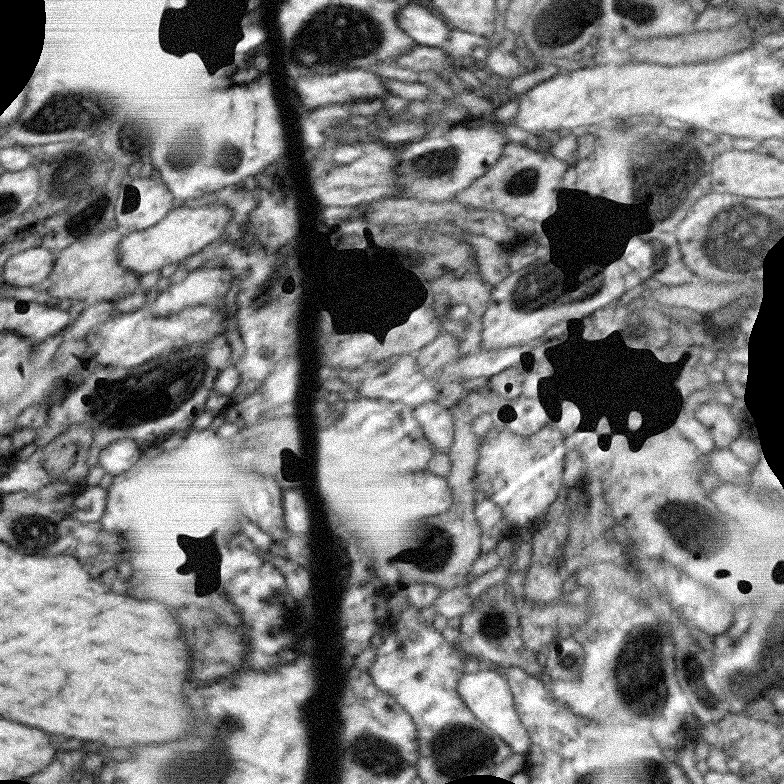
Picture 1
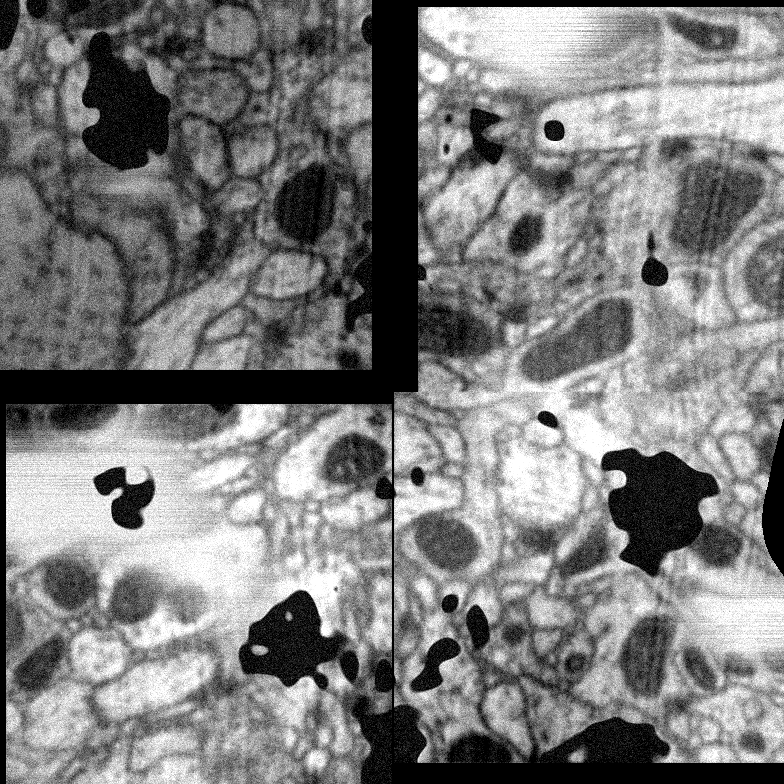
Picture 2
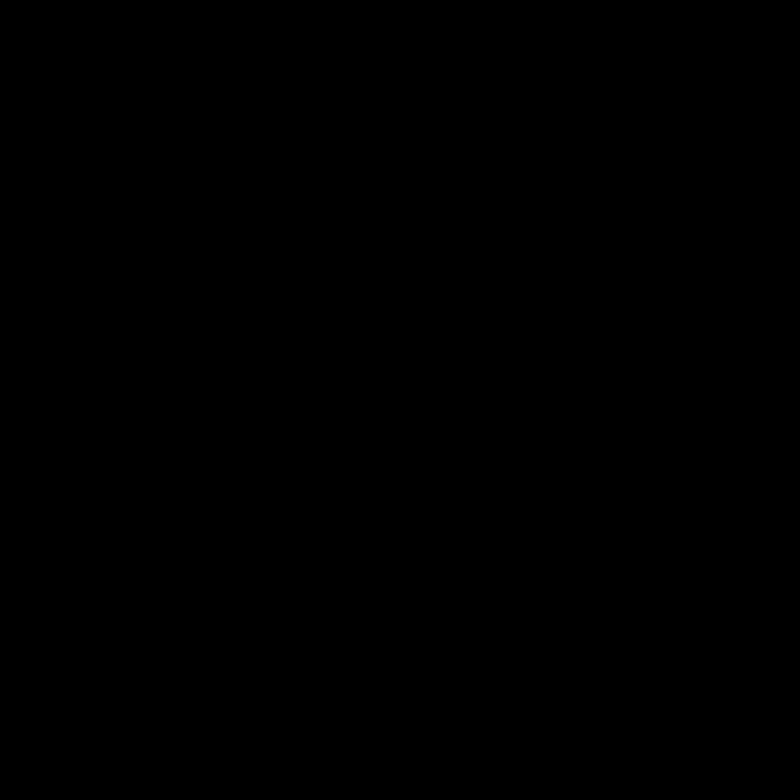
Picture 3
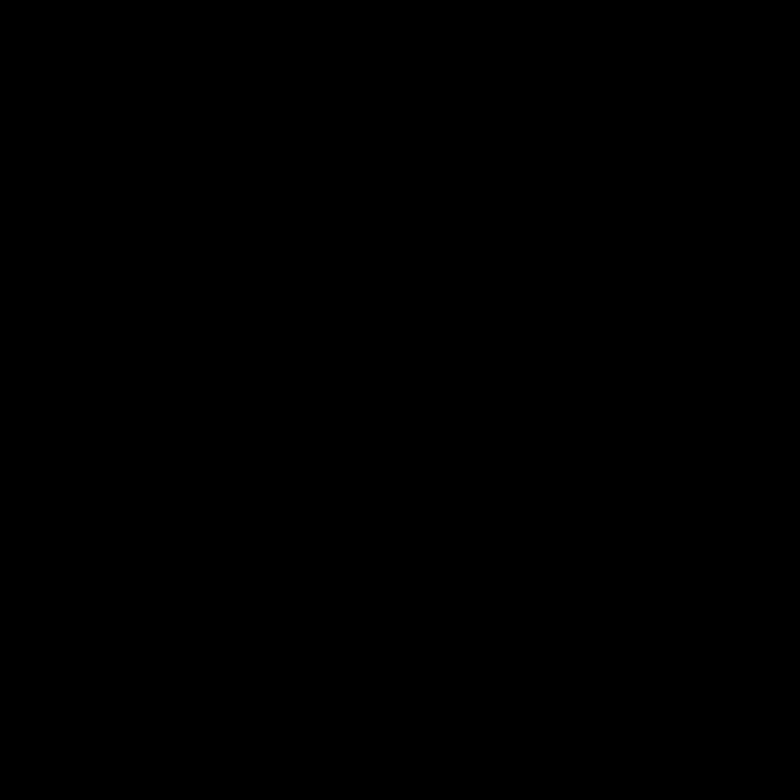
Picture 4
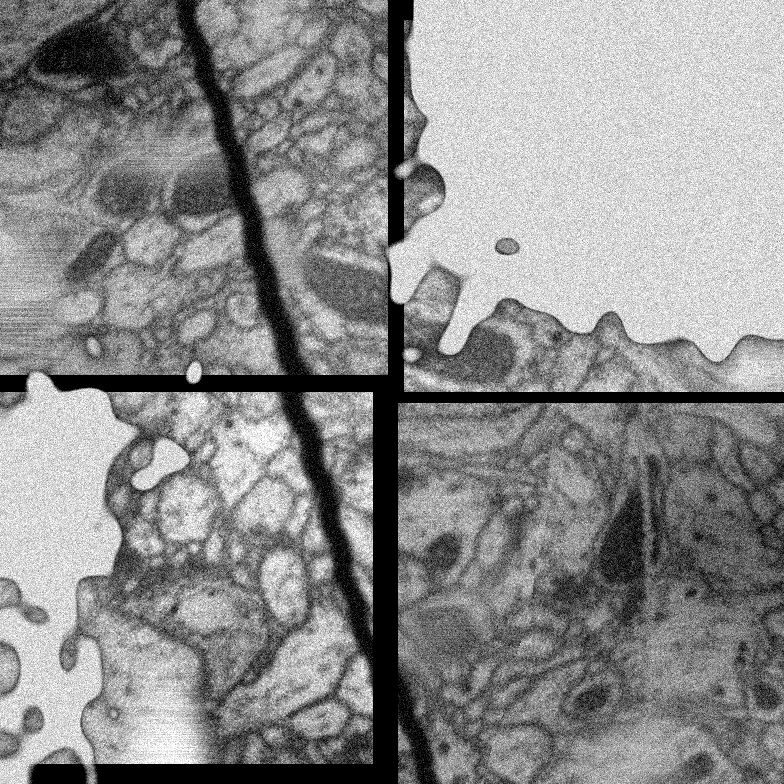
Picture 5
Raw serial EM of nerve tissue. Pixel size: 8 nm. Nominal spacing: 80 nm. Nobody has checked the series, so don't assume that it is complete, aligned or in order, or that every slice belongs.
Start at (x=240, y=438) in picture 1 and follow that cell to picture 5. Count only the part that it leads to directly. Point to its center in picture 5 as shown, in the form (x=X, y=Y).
(x=261, y=515)

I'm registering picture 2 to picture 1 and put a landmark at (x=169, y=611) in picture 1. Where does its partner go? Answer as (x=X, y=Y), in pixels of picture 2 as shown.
(x=108, y=254)

